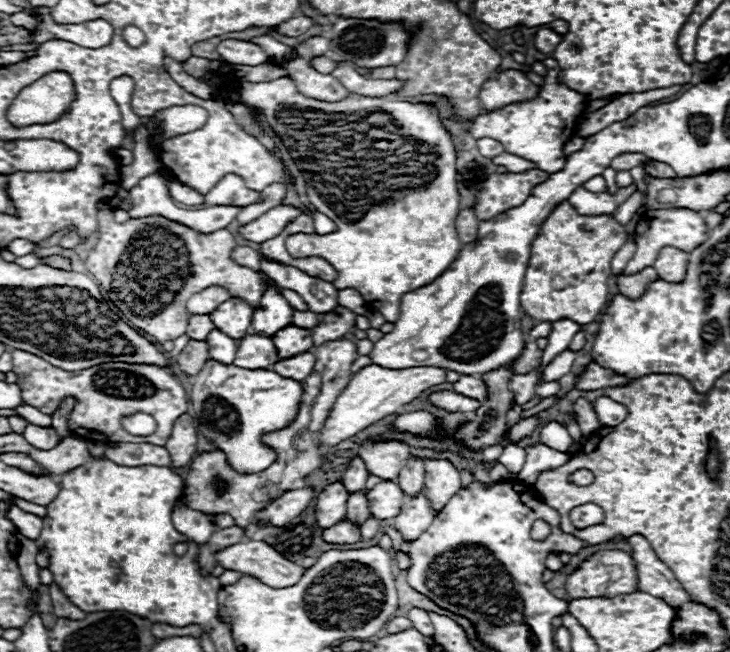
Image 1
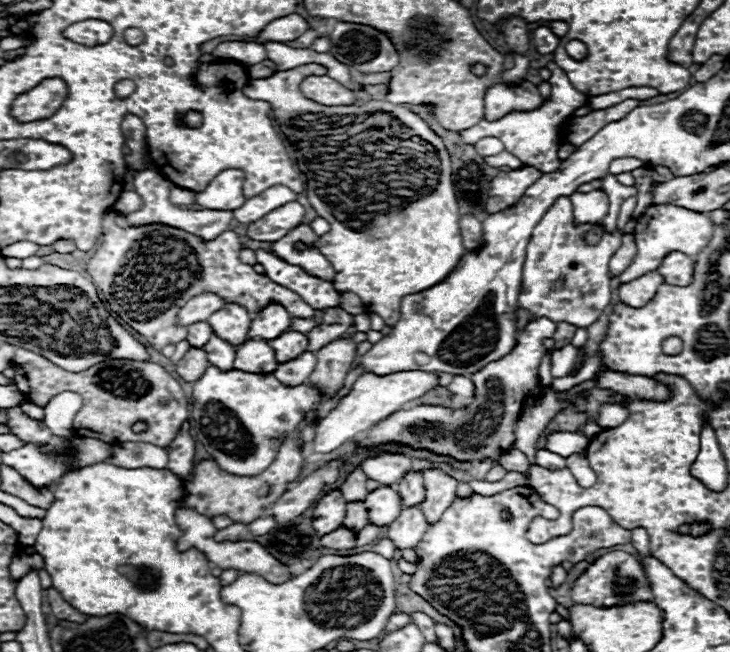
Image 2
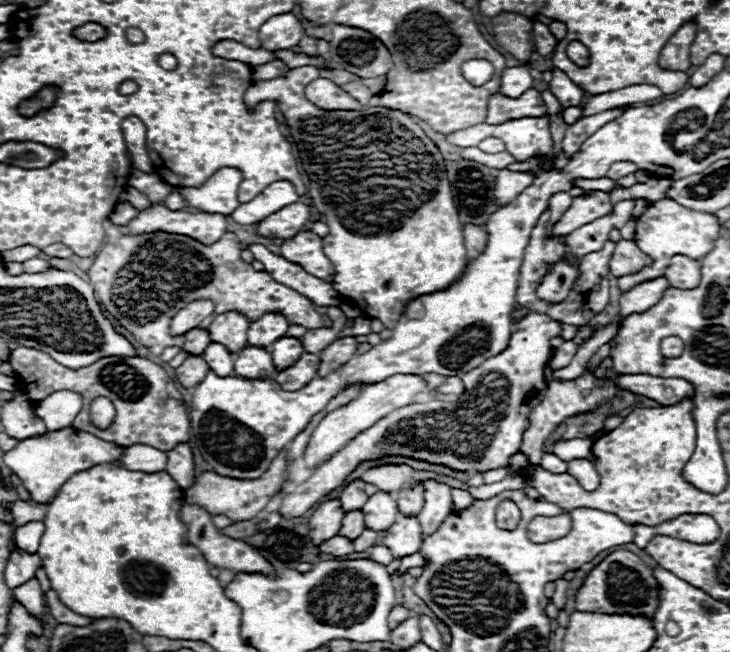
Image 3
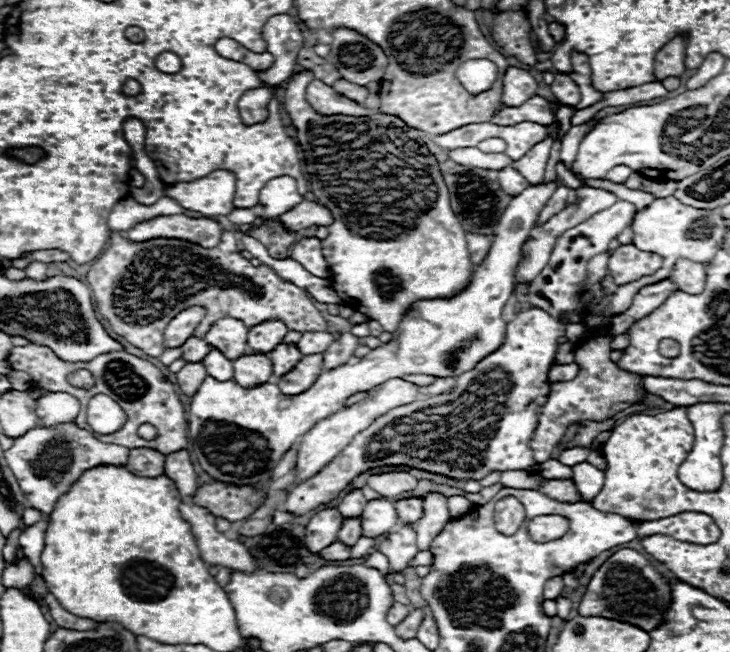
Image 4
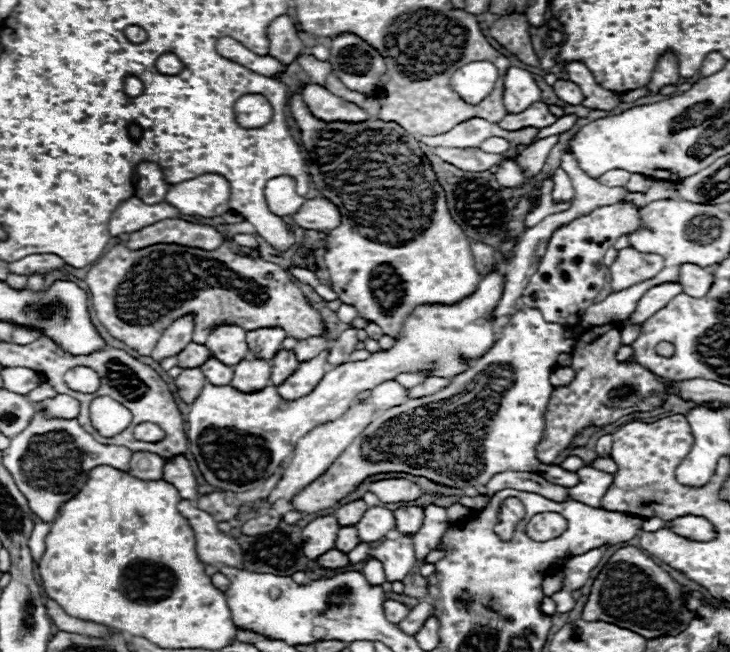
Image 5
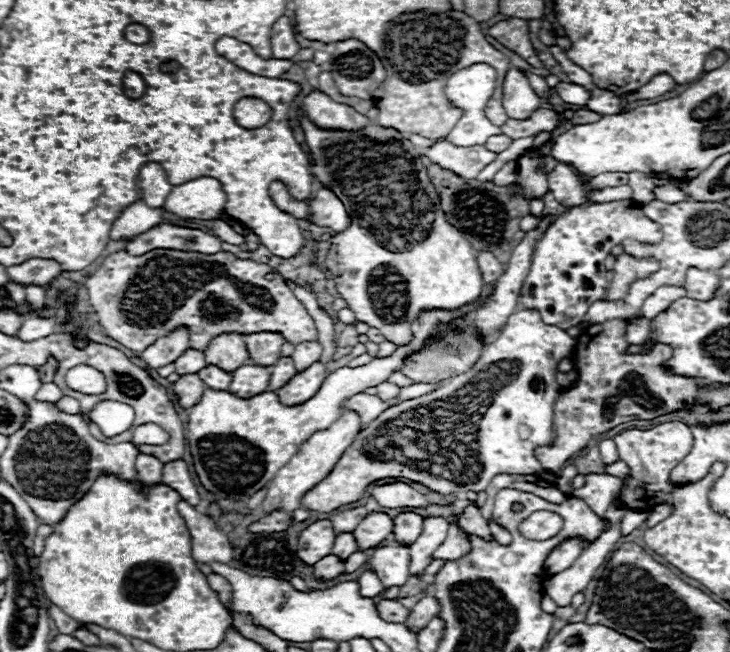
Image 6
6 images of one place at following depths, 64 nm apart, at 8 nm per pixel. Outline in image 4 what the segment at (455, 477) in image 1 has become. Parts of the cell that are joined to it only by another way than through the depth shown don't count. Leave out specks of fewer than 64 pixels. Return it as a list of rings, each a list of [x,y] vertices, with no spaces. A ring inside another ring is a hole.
[[[430,492],[424,498],[424,514],[416,522],[418,550],[428,550],[430,542],[446,526],[448,520],[450,520],[450,514],[448,514],[448,498],[444,494]]]

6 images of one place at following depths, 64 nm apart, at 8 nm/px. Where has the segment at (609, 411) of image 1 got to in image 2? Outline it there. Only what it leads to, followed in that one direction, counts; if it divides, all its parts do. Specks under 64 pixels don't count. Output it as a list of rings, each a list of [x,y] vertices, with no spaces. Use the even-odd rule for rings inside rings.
[[[602,404],[600,412],[598,412],[598,424],[602,428],[610,428],[610,426],[618,426],[628,418],[628,410],[620,404]]]

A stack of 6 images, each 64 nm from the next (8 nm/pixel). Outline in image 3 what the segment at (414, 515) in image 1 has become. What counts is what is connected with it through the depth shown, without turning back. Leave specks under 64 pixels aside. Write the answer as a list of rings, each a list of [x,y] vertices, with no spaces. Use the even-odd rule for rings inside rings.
[[[398,516],[398,520],[386,530],[384,544],[392,550],[394,558],[418,552],[422,544],[422,528],[418,516]]]

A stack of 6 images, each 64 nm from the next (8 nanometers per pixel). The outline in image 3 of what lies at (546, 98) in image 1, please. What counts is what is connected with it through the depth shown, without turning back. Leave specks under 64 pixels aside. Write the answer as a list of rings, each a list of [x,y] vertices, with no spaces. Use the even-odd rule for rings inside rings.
[[[552,68],[552,82],[550,82],[550,92],[558,98],[562,110],[570,106],[580,106],[584,92],[558,68]],[[542,116],[542,118],[518,118],[518,120],[510,120],[504,124],[476,124],[464,130],[458,130],[454,134],[448,134],[448,142],[456,144],[460,148],[468,148],[468,146],[476,146],[480,140],[484,138],[500,138],[506,144],[506,150],[518,160],[530,160],[532,156],[546,156],[546,162],[542,164],[544,170],[552,170],[552,134],[550,134],[550,116]]]

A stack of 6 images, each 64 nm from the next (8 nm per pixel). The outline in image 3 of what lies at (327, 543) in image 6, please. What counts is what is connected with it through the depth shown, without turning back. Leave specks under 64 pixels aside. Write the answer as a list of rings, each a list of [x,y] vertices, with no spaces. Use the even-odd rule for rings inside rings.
[[[338,498],[322,502],[310,518],[312,542],[322,544],[328,538],[332,538],[334,534],[338,534],[340,526],[342,526],[342,518],[344,518],[344,510],[342,510],[342,502]]]

